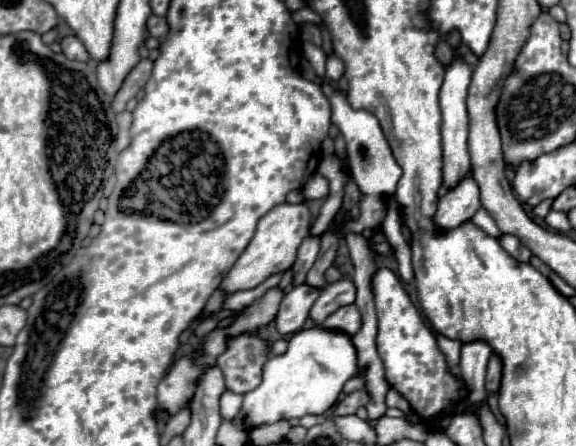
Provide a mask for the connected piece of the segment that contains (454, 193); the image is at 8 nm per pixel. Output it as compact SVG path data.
M468 172L446 196L440 198L440 208L436 212L436 226L440 230L456 228L464 220L472 218L480 208L480 188L472 174Z

